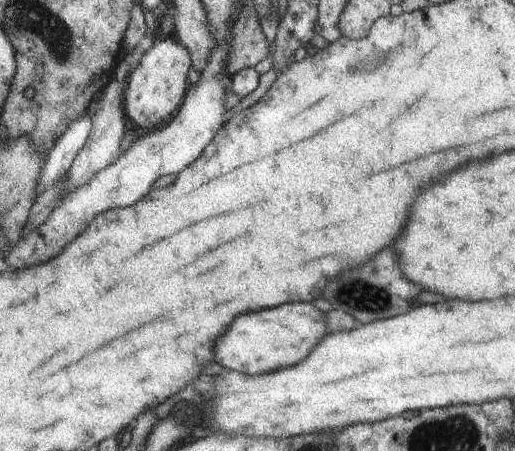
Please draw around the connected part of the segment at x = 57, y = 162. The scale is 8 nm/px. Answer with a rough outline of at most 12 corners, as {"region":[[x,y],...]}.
{"region":[[86,113],[48,151],[36,195],[66,175],[92,129]]}

